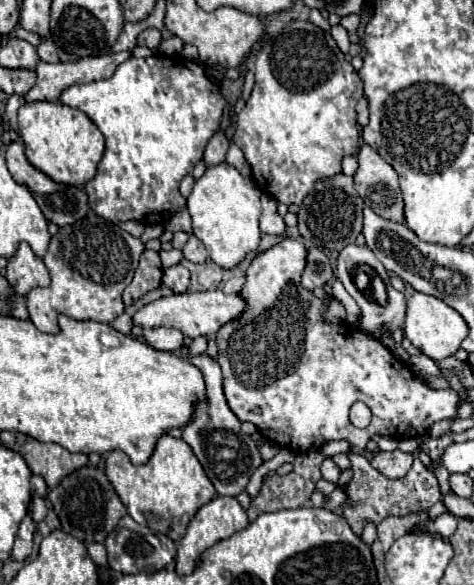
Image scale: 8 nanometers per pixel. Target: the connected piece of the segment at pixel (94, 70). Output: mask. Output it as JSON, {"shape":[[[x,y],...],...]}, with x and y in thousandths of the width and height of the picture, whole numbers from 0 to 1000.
{"shape":[[[251,89],[234,96],[188,96],[167,106],[120,106],[120,109],[82,106],[74,120],[78,140],[53,161],[53,174],[74,171],[120,174],[129,157],[154,144],[184,144],[230,133],[243,123],[243,116],[272,96],[276,96],[272,89]]]}

